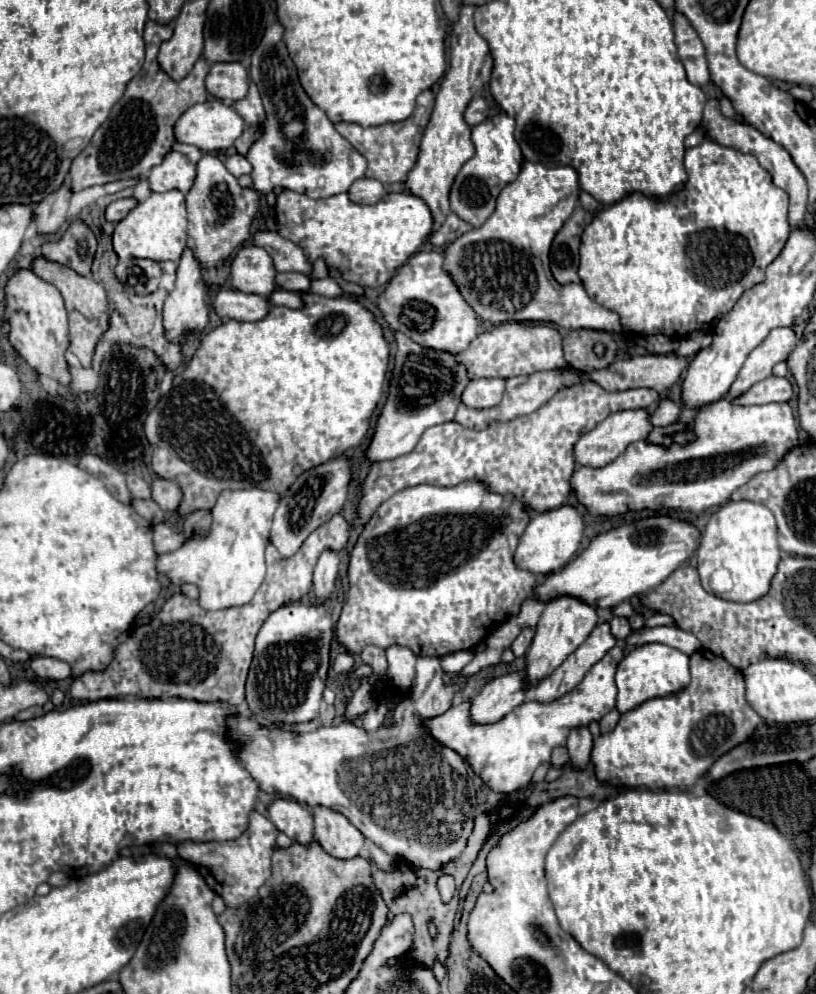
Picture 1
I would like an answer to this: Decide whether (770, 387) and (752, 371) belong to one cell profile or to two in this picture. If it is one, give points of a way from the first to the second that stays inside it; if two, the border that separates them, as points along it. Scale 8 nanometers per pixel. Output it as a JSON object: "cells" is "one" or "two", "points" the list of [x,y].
{"cells":"two","points":[[728,398],[740,396],[751,388],[753,384],[765,380],[765,378],[772,375]]}

